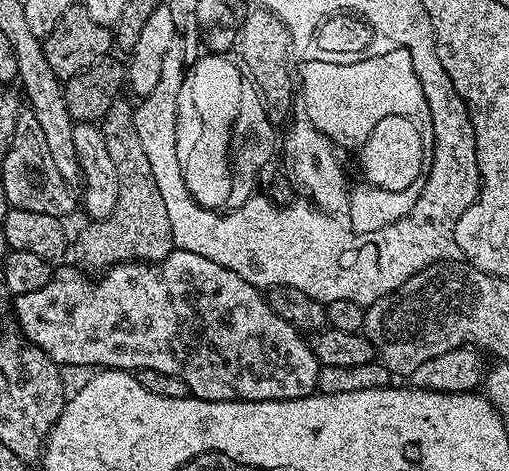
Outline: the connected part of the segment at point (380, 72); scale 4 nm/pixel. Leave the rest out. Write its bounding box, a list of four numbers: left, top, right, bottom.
[300,49,428,148]

